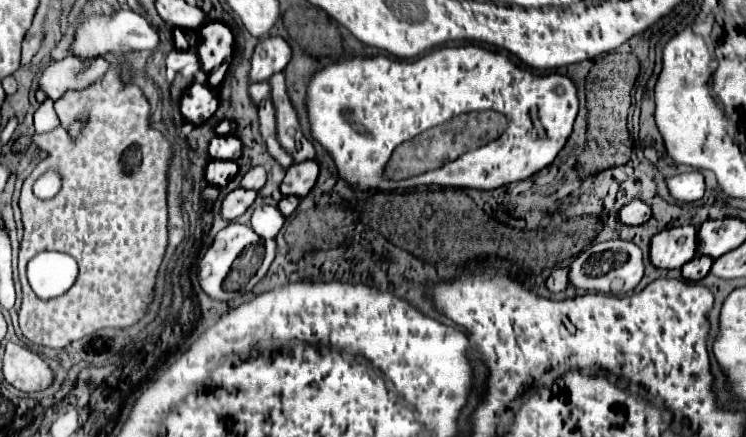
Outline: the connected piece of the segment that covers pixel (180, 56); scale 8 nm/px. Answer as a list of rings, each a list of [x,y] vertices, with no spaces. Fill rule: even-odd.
[[[173,51],[169,55],[169,75],[179,73],[181,69],[185,69],[189,63],[197,61],[197,53],[195,51]]]

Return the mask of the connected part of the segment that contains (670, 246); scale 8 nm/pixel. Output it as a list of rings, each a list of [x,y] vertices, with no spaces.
[[[693,225],[659,231],[651,239],[649,259],[661,269],[681,269],[697,253],[697,229]]]

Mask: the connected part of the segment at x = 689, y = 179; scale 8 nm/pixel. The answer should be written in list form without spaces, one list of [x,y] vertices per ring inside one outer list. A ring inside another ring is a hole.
[[[699,171],[671,177],[667,181],[667,185],[669,185],[671,195],[675,199],[679,199],[679,201],[685,201],[685,203],[699,201],[703,197],[703,193],[705,193],[705,179],[703,179],[703,175]]]

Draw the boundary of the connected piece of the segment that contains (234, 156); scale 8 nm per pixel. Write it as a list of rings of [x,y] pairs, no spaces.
[[[235,135],[227,137],[215,137],[209,143],[209,155],[213,159],[223,159],[223,161],[237,161],[241,155],[241,141]]]

